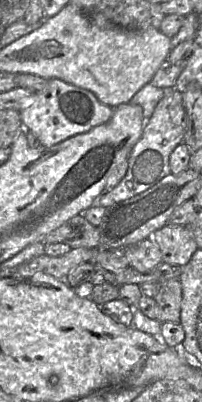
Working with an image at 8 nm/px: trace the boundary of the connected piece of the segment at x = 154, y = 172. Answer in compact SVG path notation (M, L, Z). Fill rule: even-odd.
M164 95L156 105L152 116L144 126L142 136L128 155L128 167L123 179L111 191L104 192L98 196L92 206L103 206L105 208L113 206L116 203L145 192L165 176L171 174L169 168L170 154L182 142L184 136L184 129L176 126L170 120L168 107L171 98L172 95Z

